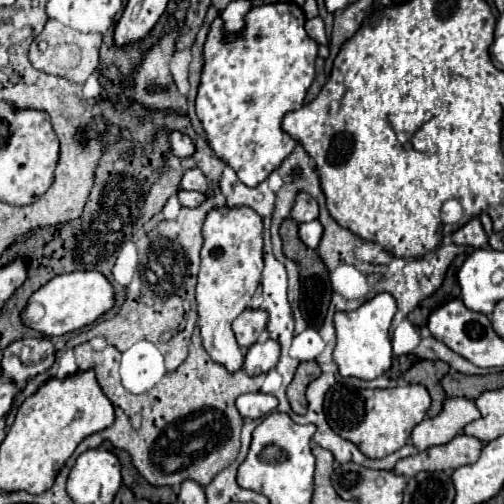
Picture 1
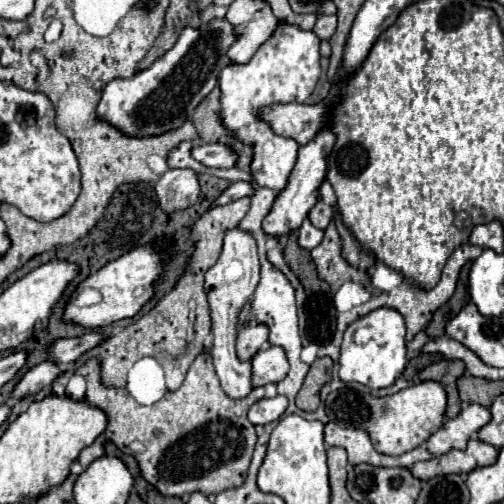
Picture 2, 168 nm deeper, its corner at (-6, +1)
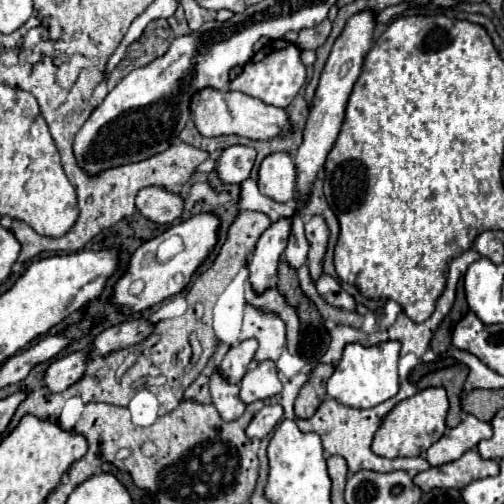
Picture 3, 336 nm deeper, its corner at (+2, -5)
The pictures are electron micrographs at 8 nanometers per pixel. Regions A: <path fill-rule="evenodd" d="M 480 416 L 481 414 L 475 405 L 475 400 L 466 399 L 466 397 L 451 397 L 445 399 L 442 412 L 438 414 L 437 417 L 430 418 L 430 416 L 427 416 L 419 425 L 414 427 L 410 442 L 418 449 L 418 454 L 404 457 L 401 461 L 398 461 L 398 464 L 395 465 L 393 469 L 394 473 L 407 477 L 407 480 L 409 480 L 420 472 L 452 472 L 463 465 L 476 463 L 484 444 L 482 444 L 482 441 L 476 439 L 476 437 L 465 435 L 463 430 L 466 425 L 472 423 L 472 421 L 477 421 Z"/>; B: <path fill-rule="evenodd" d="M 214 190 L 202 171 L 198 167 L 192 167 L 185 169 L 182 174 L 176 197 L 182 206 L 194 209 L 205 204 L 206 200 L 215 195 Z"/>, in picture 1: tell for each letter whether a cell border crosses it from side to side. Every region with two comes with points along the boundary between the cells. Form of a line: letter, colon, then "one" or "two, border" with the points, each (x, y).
A: two, border (463, 432), (456, 434), (444, 444), (430, 446), (418, 452)
B: two, border (179, 190), (196, 190), (204, 192), (209, 197)

